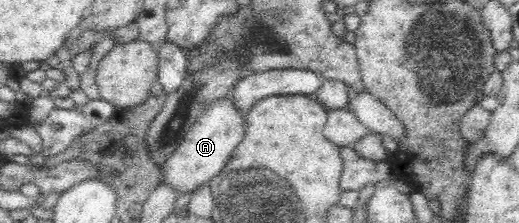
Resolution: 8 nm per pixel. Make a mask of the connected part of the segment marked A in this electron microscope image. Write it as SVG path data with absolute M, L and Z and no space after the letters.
M228 95L215 99L204 108L186 133L184 141L161 166L160 183L170 185L179 197L186 193L194 193L200 186L221 173L232 151L242 143L244 133L246 133L245 113L236 108L236 104L228 98Z

